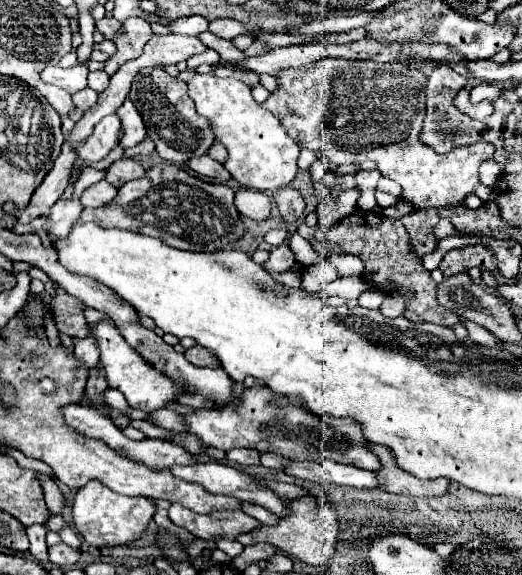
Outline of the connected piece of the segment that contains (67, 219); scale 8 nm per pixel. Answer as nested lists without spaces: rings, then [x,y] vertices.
[[[58,200],[50,208],[50,214],[48,214],[52,225],[46,225],[42,217],[32,220],[31,225],[40,237],[43,246],[51,246],[52,236],[64,238],[74,226],[74,222],[80,220],[80,212],[82,212],[80,200]]]

